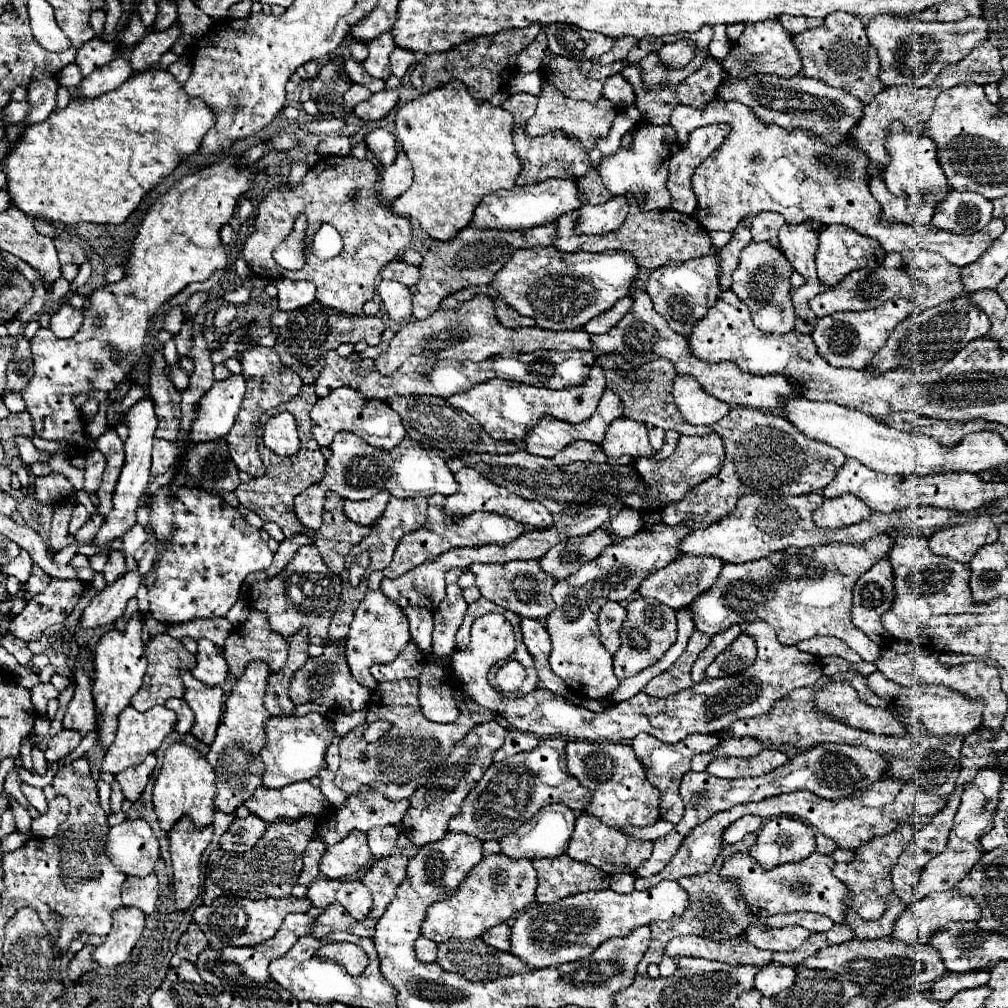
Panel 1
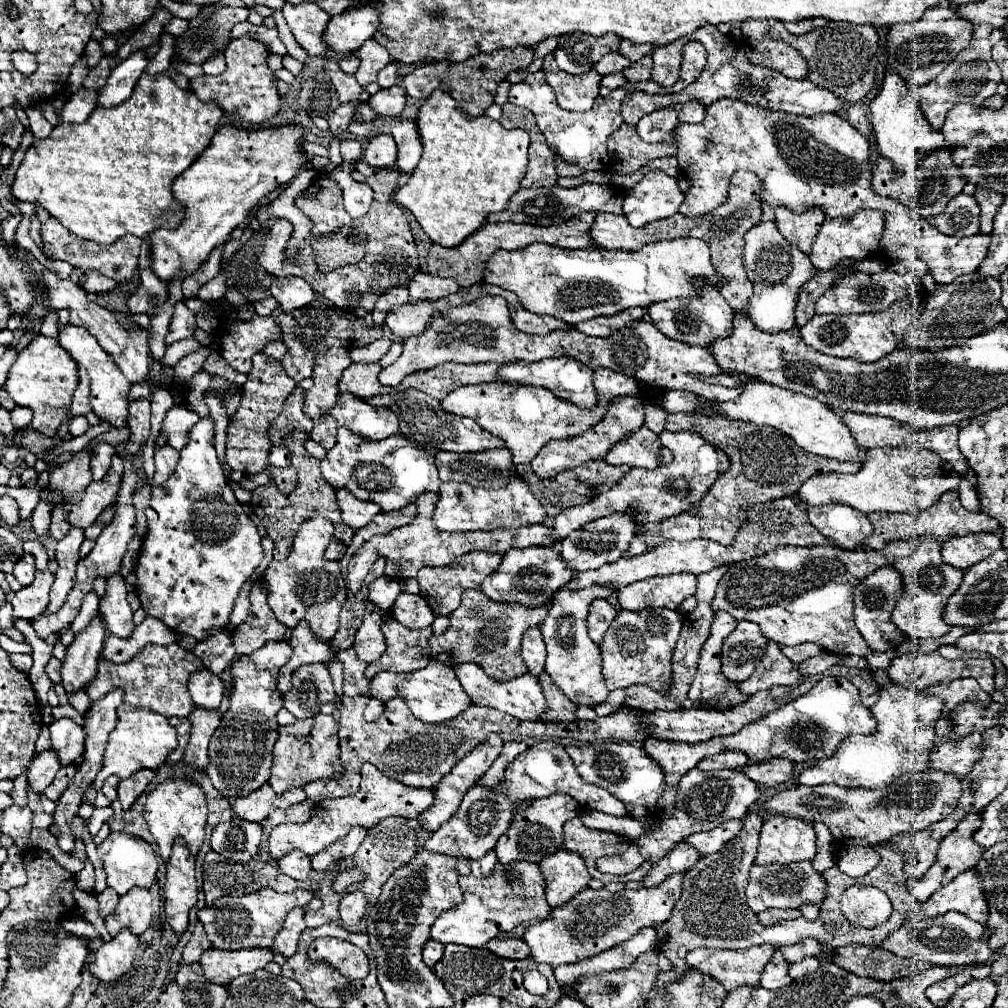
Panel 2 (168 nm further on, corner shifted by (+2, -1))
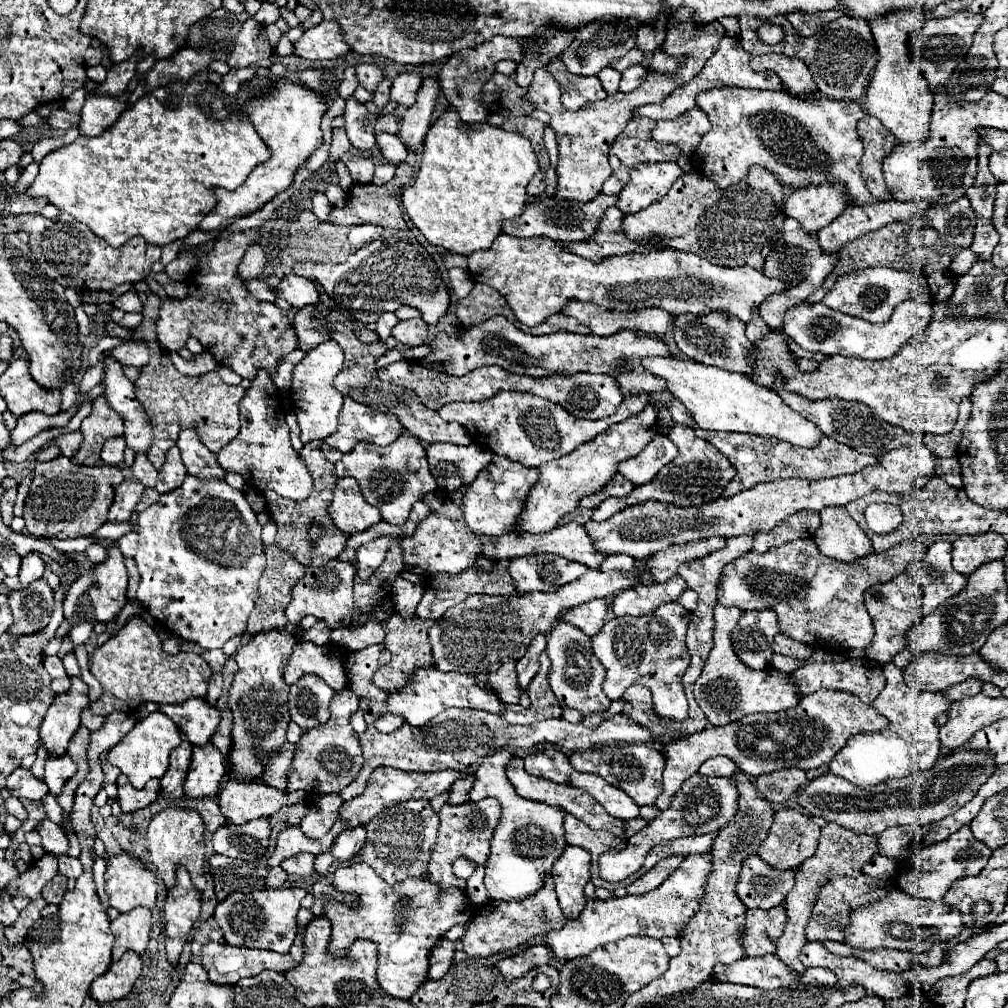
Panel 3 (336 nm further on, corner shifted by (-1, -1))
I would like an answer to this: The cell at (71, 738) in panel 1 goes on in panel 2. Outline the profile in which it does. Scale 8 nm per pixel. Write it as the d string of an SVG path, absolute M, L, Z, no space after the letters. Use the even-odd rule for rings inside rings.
M45 751L41 755L35 755L35 759L31 761L29 769L27 769L27 785L33 793L43 795L45 787L53 781L55 773L59 771L59 763L57 763L57 755L53 755L53 751Z

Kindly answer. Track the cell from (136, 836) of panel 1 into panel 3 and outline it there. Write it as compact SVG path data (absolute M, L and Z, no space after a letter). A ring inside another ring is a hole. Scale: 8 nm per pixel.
M126 851L108 859L104 873L106 893L110 905L120 913L130 911L138 905L154 909L156 903L156 875L136 857Z

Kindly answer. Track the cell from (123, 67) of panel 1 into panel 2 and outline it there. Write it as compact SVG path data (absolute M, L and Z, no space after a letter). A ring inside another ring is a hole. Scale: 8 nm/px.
M79 89L67 101L67 105L61 109L61 113L59 113L61 121L65 121L65 123L83 123L93 113L93 109L97 107L95 97L97 97L97 91Z

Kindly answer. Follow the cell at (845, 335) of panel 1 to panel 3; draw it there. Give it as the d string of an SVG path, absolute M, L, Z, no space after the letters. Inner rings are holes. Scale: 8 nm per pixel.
M904 301L896 307L894 315L886 323L868 323L860 317L850 317L846 313L834 311L824 303L800 303L798 307L790 309L784 317L784 331L786 335L796 341L802 349L810 353L824 353L824 355L846 355L846 357L860 357L860 359L888 359L916 333L924 331L932 317L932 303L914 303Z

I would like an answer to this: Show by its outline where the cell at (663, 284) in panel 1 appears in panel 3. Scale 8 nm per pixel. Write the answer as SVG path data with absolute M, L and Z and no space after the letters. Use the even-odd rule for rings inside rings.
M710 311L708 315L688 315L688 313L676 315L674 341L684 355L688 355L698 363L716 365L720 369L736 371L742 375L752 373L750 367L752 343L744 333L744 323L740 323L740 319L732 319L732 315L720 315L720 311Z

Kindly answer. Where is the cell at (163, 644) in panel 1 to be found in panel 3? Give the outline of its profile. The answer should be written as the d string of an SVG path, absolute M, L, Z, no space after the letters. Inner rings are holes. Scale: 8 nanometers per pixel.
M132 615L102 647L98 647L90 661L90 671L104 691L98 703L90 703L90 711L96 715L108 715L116 709L132 713L140 703L148 701L168 705L184 703L190 697L204 697L210 681L210 667L200 655L184 651L178 655L166 653L156 631L136 615Z

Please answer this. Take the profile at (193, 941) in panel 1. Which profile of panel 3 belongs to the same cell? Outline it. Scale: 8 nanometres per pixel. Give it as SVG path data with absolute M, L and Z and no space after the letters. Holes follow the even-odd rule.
M210 917L196 927L196 933L192 937L192 955L198 957L202 947L212 941L222 941L222 931L220 931L220 927L216 927L216 921Z

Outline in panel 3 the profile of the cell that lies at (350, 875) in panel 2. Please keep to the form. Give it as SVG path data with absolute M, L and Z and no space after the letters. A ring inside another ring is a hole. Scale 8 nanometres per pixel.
M354 863L338 867L332 885L342 893L358 893L362 905L358 909L340 907L340 903L328 903L324 907L332 923L328 953L336 959L344 959L356 937L374 941L378 945L378 983L396 999L410 999L428 979L428 955L432 943L436 943L436 939L440 939L440 935L444 935L452 925L462 925L472 919L472 903L466 891L458 887L436 887L436 883L428 881L428 873L420 879L404 879L400 885L390 887L372 871L372 867L366 863Z

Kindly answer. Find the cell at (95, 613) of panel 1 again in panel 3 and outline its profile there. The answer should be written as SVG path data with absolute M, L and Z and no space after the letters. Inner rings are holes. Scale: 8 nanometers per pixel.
M70 677L70 689L58 693L46 713L40 737L48 751L64 755L70 737L80 727L80 713L88 707L88 685L80 677Z

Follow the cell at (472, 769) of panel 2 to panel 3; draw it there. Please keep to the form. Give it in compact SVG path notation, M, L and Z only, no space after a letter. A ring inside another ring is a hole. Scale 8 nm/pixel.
M468 771L462 779L458 779L458 783L456 785L452 785L450 787L450 791L448 791L448 803L450 805L462 805L462 803L468 803L470 799L468 799L468 793L470 793L470 789L472 789L472 785L474 785L474 771Z

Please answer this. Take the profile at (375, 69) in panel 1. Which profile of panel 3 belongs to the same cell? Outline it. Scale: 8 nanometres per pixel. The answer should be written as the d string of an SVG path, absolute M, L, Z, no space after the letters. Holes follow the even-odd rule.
M358 63L356 65L356 77L358 77L360 85L368 91L376 91L378 83L384 79L380 67L374 63Z

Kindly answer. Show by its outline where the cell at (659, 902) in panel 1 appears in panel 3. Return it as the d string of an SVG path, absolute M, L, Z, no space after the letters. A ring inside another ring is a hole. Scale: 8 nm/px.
M710 853L684 857L680 867L660 887L644 895L610 897L606 901L588 899L580 917L566 919L562 929L550 931L544 939L544 945L550 947L554 959L570 961L582 955L590 955L596 947L602 947L604 943L612 943L630 935L646 935L654 939L678 937L688 919L698 911L698 901L704 893L706 877L712 871L708 857Z

